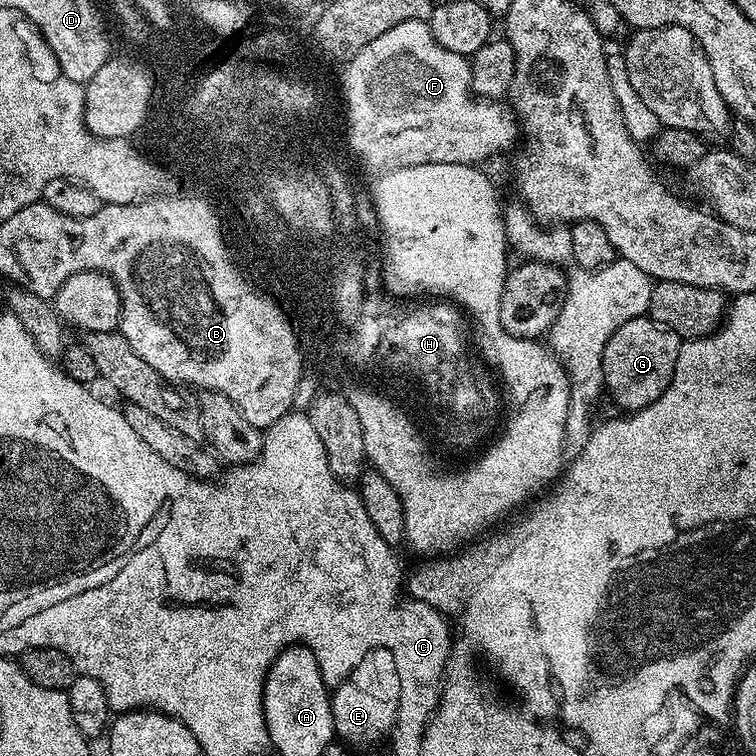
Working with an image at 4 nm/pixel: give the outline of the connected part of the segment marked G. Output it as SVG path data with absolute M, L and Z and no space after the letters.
M647 315L627 320L608 338L604 347L604 388L612 395L614 403L631 414L650 406L670 386L682 338L669 332Z

